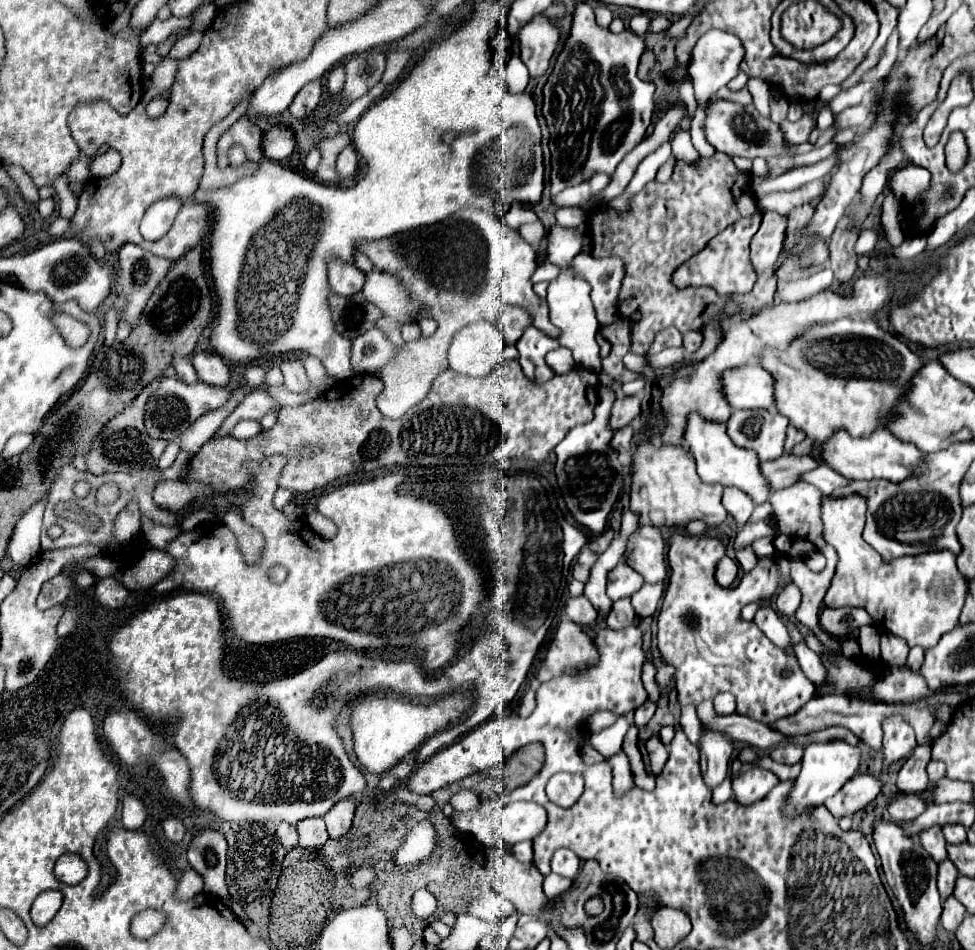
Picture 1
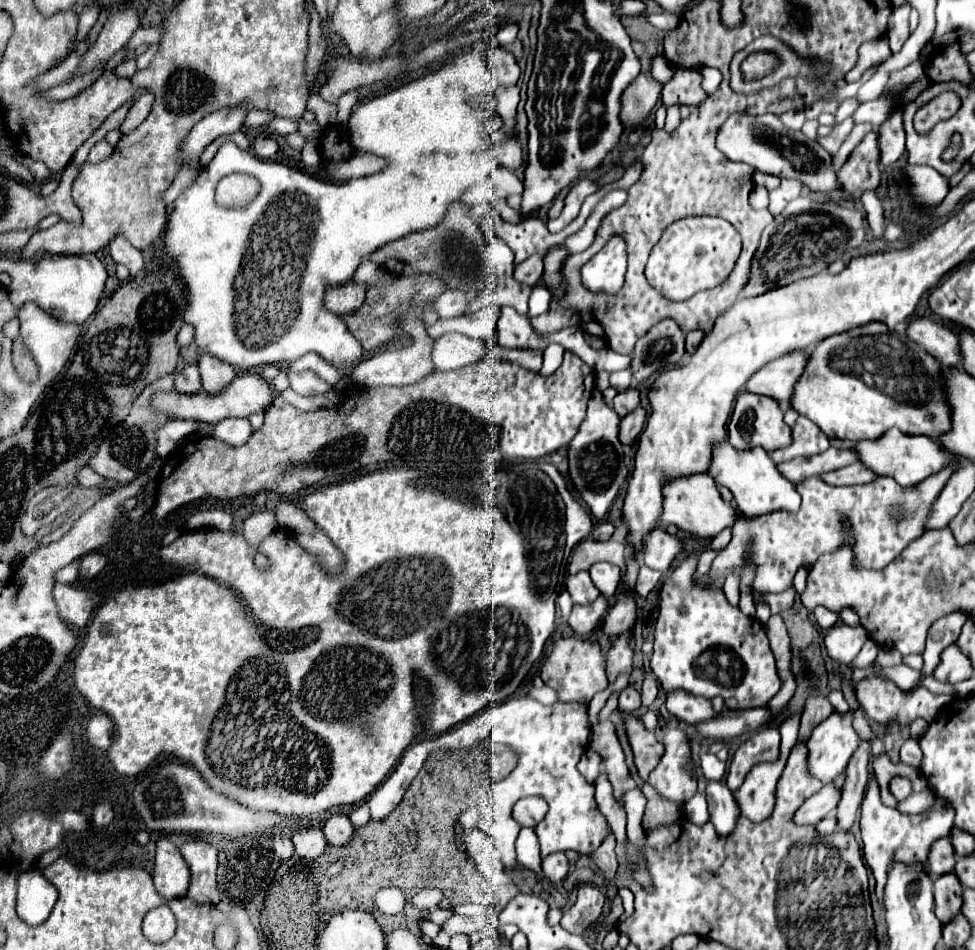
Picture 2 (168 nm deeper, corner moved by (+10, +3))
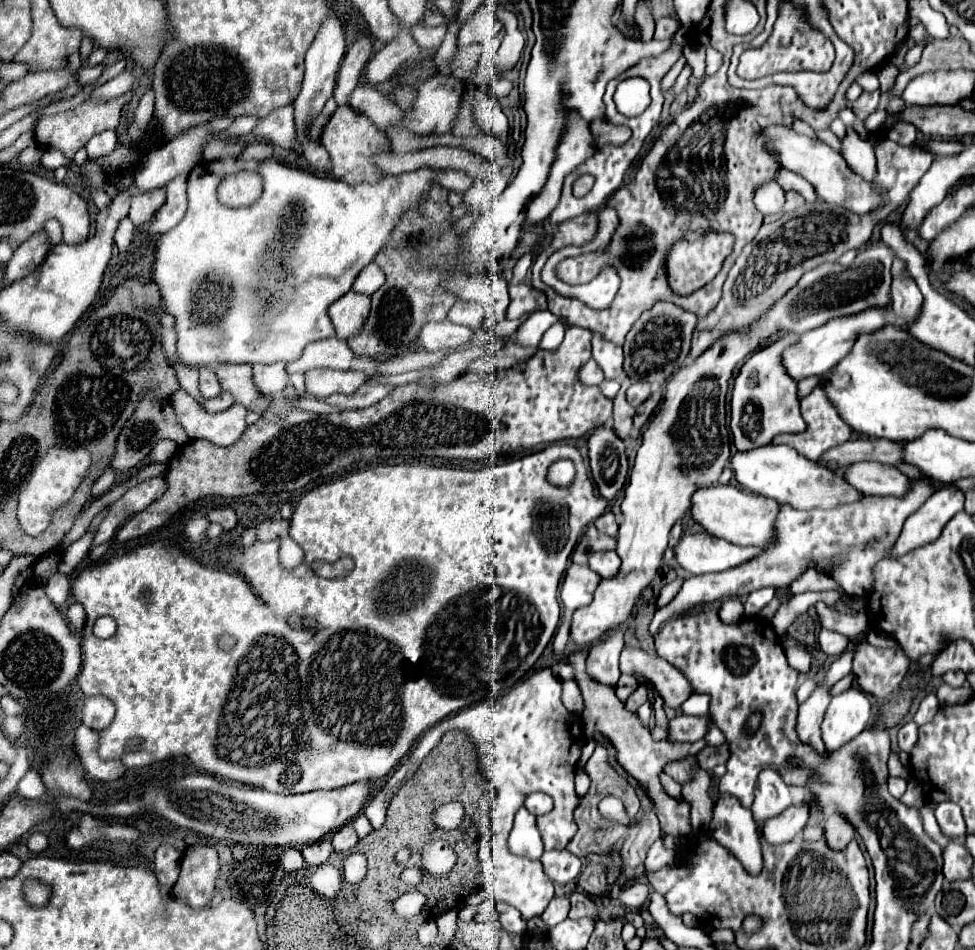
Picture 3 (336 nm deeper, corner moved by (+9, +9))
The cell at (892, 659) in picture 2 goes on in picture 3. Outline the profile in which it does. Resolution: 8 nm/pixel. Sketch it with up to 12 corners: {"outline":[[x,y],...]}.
{"outline":[[855,645],[857,683],[877,699],[901,685],[901,649]]}

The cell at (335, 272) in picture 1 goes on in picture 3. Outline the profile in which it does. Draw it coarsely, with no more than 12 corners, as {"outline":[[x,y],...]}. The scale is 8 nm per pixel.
{"outline":[[345,293],[329,307],[335,335],[359,335],[369,297]]}

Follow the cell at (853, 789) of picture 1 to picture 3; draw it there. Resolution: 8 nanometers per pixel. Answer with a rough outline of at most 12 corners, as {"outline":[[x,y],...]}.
{"outline":[[797,803],[763,823],[763,839],[787,843],[805,827],[809,805]]}

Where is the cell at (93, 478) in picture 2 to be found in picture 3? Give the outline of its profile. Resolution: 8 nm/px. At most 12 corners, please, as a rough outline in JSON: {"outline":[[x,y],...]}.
{"outline":[[113,469],[103,475],[93,483],[91,495],[101,497],[113,487]]}

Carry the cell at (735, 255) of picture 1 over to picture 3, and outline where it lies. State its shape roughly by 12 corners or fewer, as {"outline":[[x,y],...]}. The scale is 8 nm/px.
{"outline":[[687,233],[667,255],[683,295],[719,273],[733,235]]}

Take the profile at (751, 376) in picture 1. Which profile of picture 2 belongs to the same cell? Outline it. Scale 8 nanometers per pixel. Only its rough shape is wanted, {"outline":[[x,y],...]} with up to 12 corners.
{"outline":[[806,351],[758,369],[744,391],[786,405],[802,375]]}

